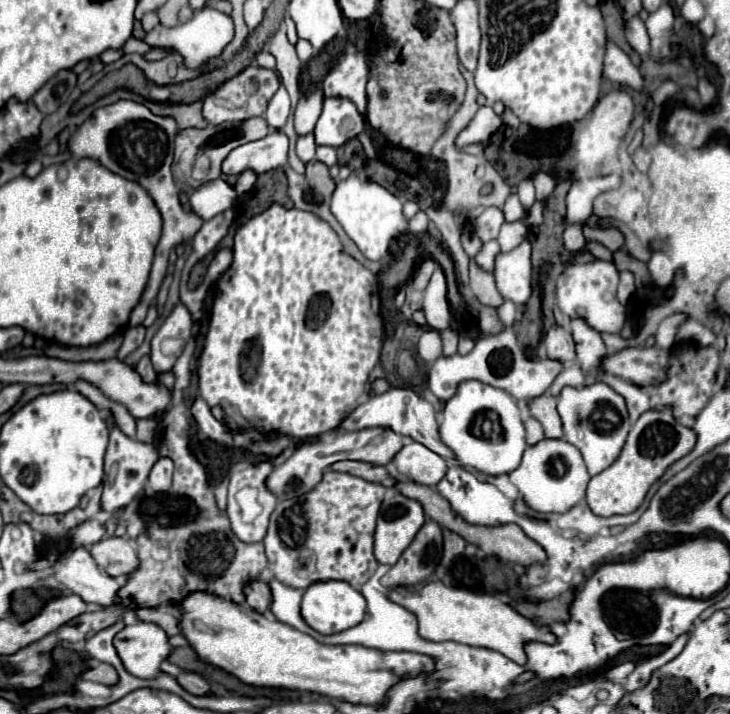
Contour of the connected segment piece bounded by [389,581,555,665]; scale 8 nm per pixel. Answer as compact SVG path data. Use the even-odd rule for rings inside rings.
M427 581L419 589L409 591L409 587L395 587L389 599L403 605L419 619L419 635L429 641L457 641L475 647L487 647L499 651L511 661L525 665L527 657L523 645L527 641L555 643L555 635L547 627L535 627L529 619L519 615L509 603L489 593L473 593L467 589L447 587L439 581Z

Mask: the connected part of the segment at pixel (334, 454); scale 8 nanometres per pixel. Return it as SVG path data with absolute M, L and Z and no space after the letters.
M383 427L347 431L347 433L323 437L323 439L319 437L313 441L305 441L297 447L297 451L283 465L275 467L275 471L271 473L271 479L267 479L267 487L271 487L271 491L275 491L279 501L291 499L295 495L303 495L303 493L311 491L311 487L315 487L315 483L319 483L323 471L335 461L357 459L357 461L367 461L367 463L375 463L375 465L385 465L395 457L395 453L401 447L403 447L403 439L395 431L383 429Z

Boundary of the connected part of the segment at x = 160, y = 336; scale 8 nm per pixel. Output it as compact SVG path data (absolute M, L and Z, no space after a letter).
M183 303L175 305L171 315L163 321L151 339L151 361L157 373L167 373L173 369L185 343L191 337L191 325L193 319L189 309Z

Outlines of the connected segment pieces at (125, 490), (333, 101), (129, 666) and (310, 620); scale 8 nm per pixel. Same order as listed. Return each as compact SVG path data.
M107 415L109 421L109 429L111 429L111 437L109 437L109 447L105 453L105 479L103 479L103 509L113 511L119 509L123 505L127 505L129 501L133 501L141 491L143 491L143 483L145 477L149 475L155 459L159 457L155 445L141 445L129 437L125 437L119 427L113 421L113 415Z
M329 97L323 101L323 111L313 135L317 145L339 147L347 139L359 135L363 129L365 119L349 99Z
M135 623L123 627L113 645L123 661L123 667L143 679L151 679L159 673L159 665L167 659L171 645L167 643L167 633L155 623Z
M319 581L319 583L313 583L309 589L305 589L303 603L301 603L301 617L315 631L323 635L331 635L331 633L339 633L339 631L345 631L347 627L361 623L365 617L365 605L367 603L363 595L357 589L353 589L349 583Z

